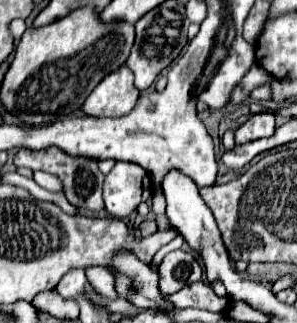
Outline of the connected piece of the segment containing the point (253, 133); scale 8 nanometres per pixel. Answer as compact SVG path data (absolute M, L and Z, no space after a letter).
M255 113L237 127L235 143L247 143L253 139L269 137L273 131L275 131L275 115L273 113Z

